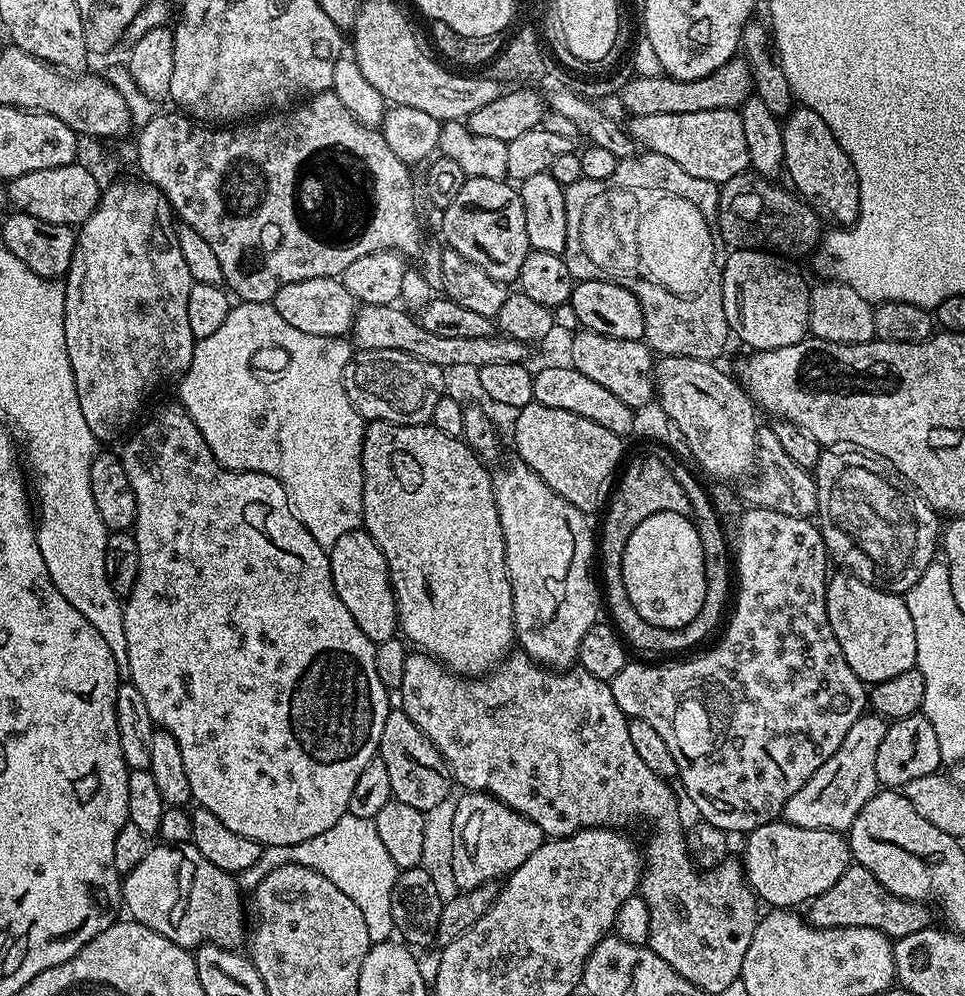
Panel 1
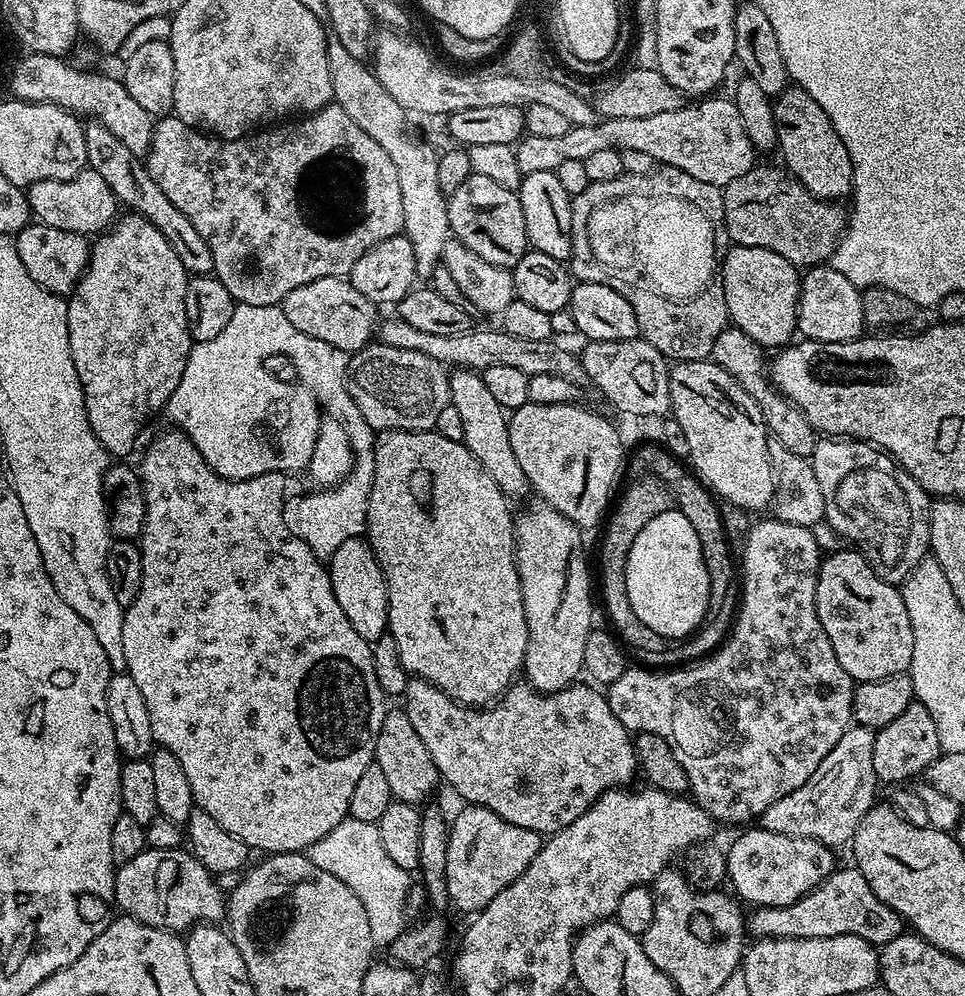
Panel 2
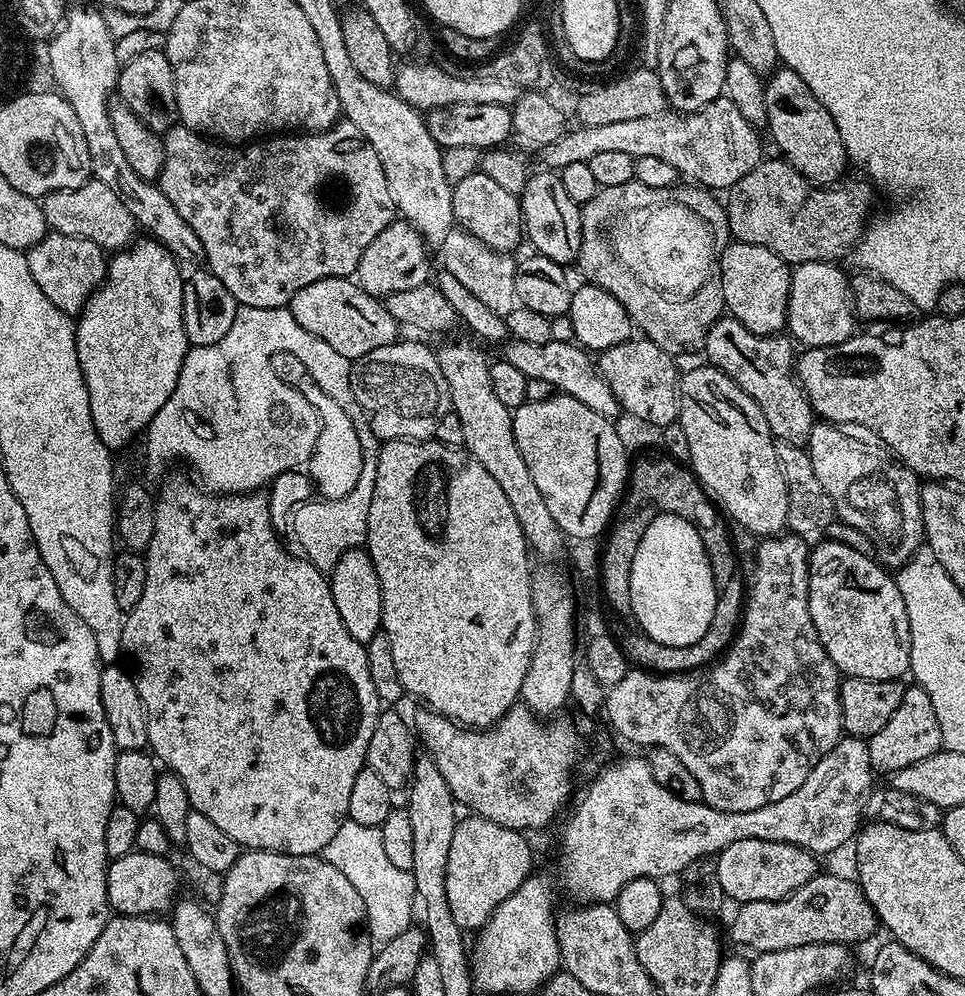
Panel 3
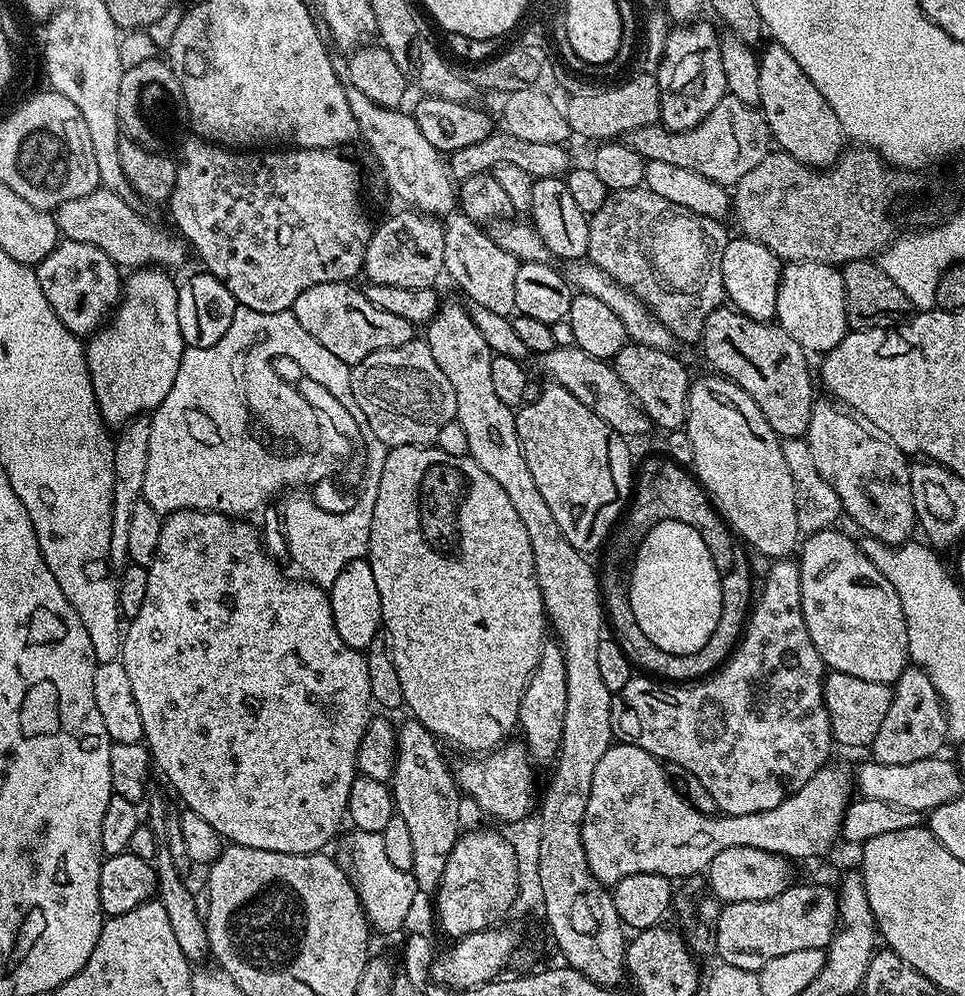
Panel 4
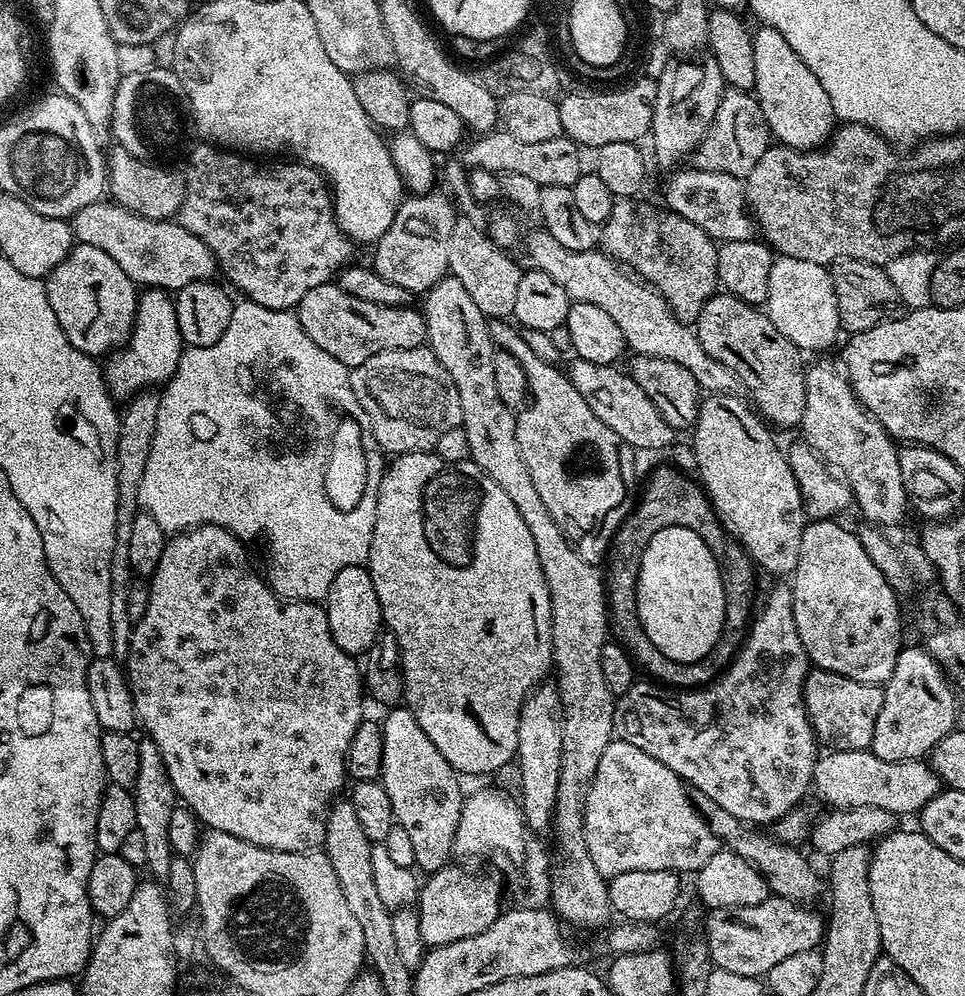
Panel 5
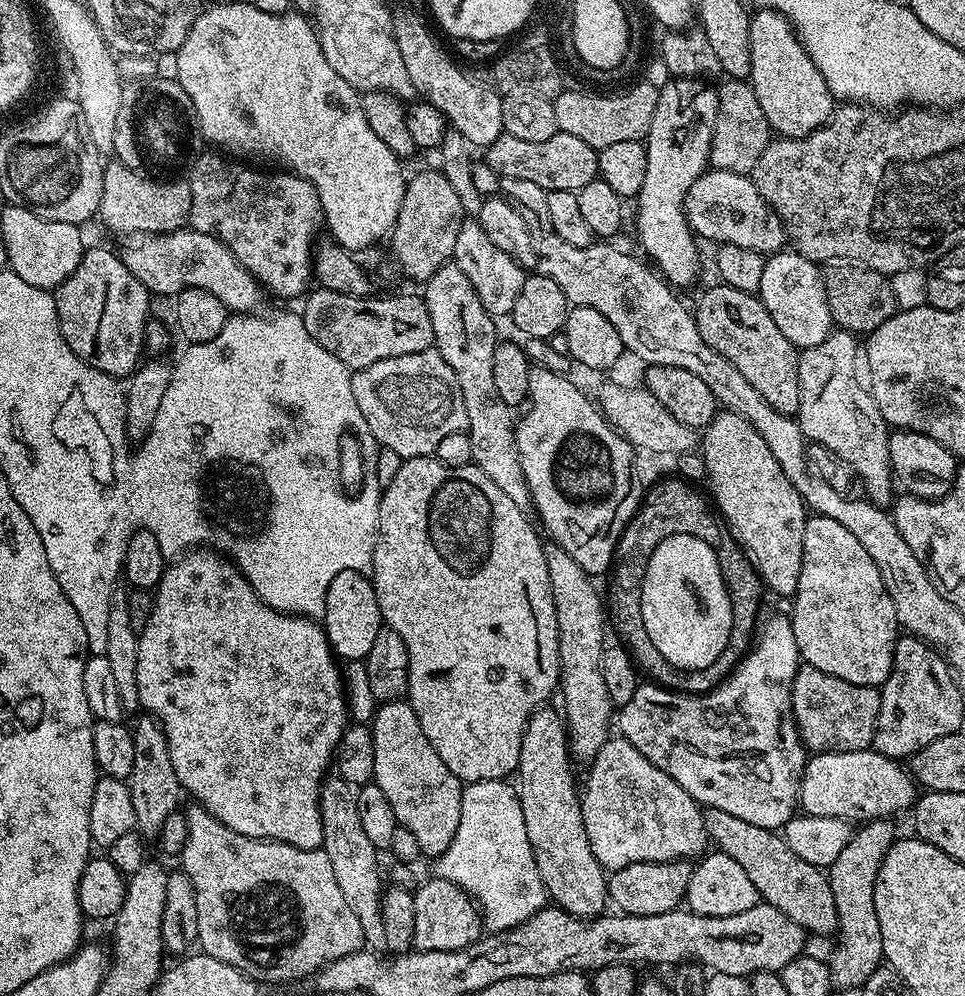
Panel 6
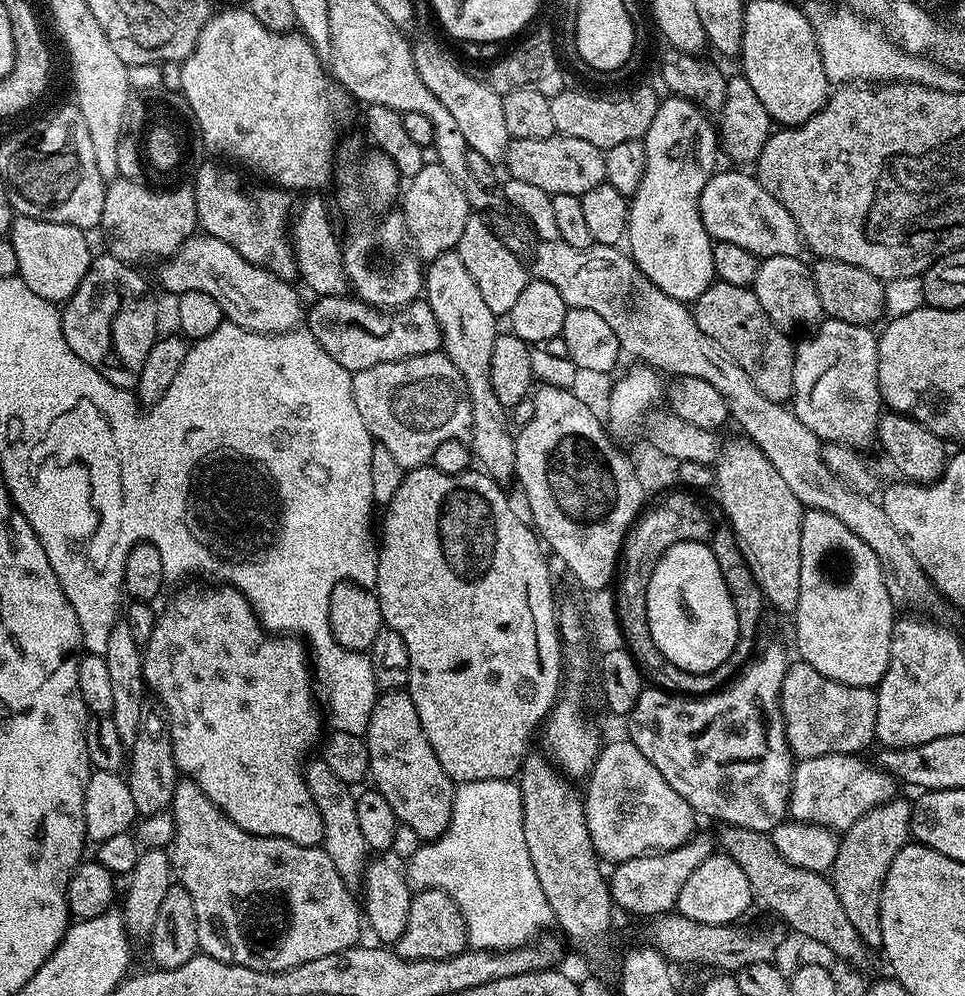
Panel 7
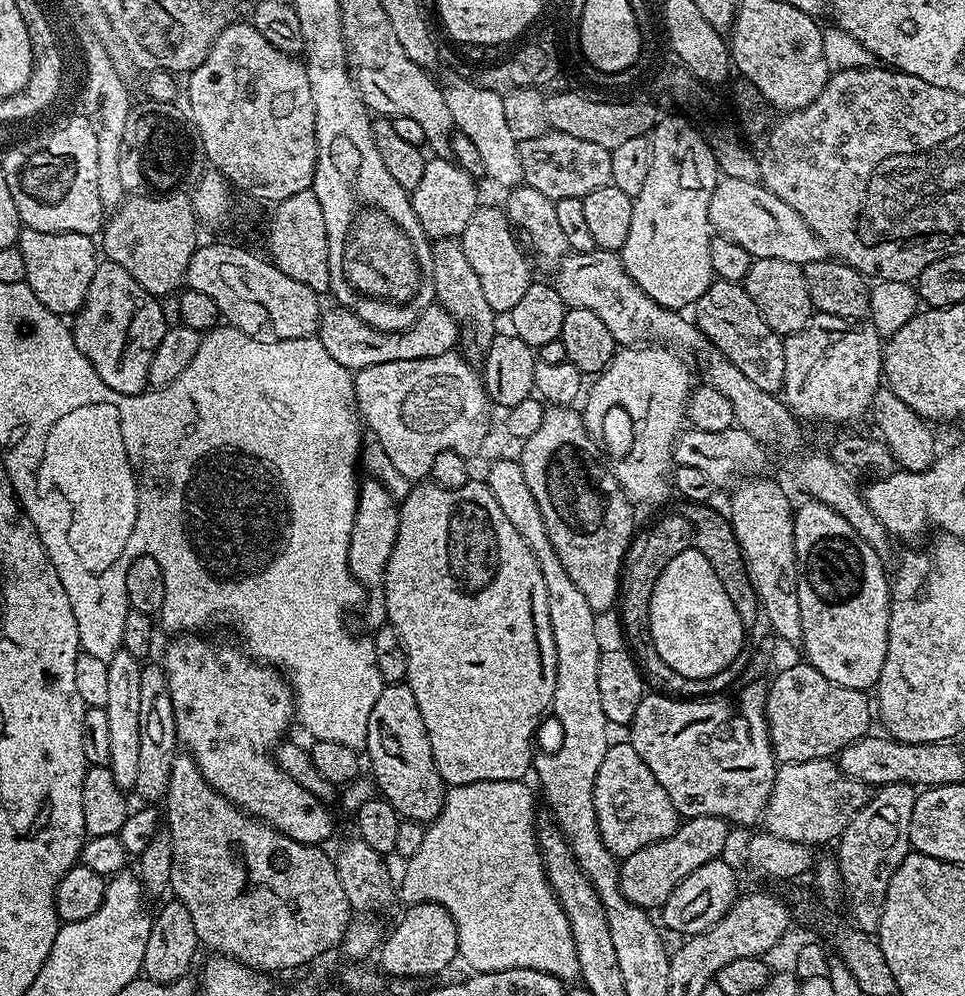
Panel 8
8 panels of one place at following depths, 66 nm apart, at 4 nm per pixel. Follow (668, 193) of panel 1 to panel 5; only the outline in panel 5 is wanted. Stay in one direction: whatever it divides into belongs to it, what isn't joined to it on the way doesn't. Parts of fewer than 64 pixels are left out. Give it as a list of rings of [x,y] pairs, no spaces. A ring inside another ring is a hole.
[[[624,198],[617,203],[612,215],[602,225],[602,248],[621,265],[627,266],[640,280],[647,282],[655,288],[664,301],[668,303],[668,309],[678,320],[695,322],[702,306],[718,292],[718,244],[712,237],[702,230],[702,226],[694,226],[686,218],[676,215],[674,212],[665,211],[664,216],[656,220],[656,212],[648,204],[636,204],[635,199]]]

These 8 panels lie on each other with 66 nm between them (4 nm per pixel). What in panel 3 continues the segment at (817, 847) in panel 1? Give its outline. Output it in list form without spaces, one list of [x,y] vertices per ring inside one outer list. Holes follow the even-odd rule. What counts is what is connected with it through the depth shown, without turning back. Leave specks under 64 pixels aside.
[[[742,838],[742,842],[734,842],[730,846],[726,846],[718,853],[714,861],[718,881],[721,882],[725,897],[729,901],[736,900],[735,902],[745,904],[746,902],[762,902],[763,900],[781,900],[794,894],[794,890],[806,886],[806,882],[810,882],[818,874],[816,860],[817,857],[813,853],[793,844],[766,842],[762,838]]]

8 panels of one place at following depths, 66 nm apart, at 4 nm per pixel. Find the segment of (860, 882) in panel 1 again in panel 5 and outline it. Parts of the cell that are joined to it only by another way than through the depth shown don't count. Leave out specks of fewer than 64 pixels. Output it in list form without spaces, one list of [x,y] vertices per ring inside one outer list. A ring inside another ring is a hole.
[[[773,894],[754,906],[713,908],[707,915],[708,921],[706,918],[702,927],[713,965],[731,973],[759,978],[767,977],[778,962],[794,954],[819,949],[826,931],[825,917],[819,916],[812,906]]]

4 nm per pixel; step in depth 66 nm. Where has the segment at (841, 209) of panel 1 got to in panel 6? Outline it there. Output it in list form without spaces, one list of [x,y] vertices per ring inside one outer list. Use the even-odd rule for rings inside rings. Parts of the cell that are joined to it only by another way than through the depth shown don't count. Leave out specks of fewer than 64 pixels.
[[[772,8],[753,11],[751,18],[748,80],[754,94],[758,94],[769,129],[780,138],[802,138],[824,127],[833,115],[834,97],[792,24]]]

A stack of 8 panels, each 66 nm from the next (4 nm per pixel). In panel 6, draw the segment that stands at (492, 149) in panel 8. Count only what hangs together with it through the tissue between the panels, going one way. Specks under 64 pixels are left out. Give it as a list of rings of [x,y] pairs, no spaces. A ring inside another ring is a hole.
[[[405,11],[393,19],[392,29],[398,42],[398,51],[402,53],[402,63],[410,73],[410,82],[427,103],[433,104],[444,115],[445,121],[451,127],[458,129],[468,139],[469,145],[480,150],[487,148],[490,142],[494,142],[494,138],[504,132],[501,93],[487,83],[475,84],[459,68],[460,64],[440,49],[440,44],[432,37],[431,30],[419,20],[420,16],[415,11]]]

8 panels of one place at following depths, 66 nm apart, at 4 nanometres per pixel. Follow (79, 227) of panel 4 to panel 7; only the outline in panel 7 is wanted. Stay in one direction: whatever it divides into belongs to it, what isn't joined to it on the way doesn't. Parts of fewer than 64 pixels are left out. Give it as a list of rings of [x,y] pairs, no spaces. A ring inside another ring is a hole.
[[[207,234],[192,235],[175,254],[167,257],[159,268],[160,284],[166,291],[179,294],[190,290],[202,290],[202,294],[210,294],[210,298],[214,298],[214,302],[222,306],[227,323],[237,324],[251,332],[291,332],[299,325],[296,324],[299,320],[301,323],[306,312],[305,305],[300,305],[295,283],[278,278],[260,264],[246,262],[246,258],[242,258],[242,254],[234,250],[234,246]]]

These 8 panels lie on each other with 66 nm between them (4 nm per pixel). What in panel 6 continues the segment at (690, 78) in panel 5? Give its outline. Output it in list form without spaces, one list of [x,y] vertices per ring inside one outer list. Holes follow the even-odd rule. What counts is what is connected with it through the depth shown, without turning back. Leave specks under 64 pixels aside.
[[[672,78],[660,89],[654,122],[650,122],[646,137],[646,179],[634,200],[640,207],[636,212],[636,236],[649,257],[644,256],[654,265],[655,271],[677,289],[694,283],[700,272],[698,240],[688,225],[684,199],[690,186],[694,186],[696,179],[709,167],[708,155],[720,105],[717,89],[704,88],[703,82],[700,78]]]

